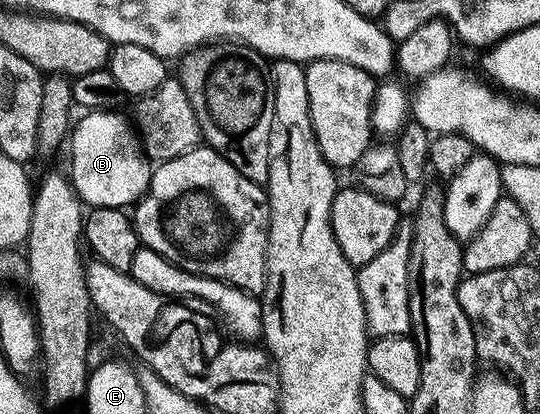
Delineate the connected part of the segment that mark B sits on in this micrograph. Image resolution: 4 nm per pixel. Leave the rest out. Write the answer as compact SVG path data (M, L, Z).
M113 109L90 110L72 128L71 144L73 143L73 171L71 170L71 182L77 191L82 204L90 208L116 207L129 209L141 202L149 191L155 170L154 164L147 158L134 124L129 123L121 115L116 115Z

